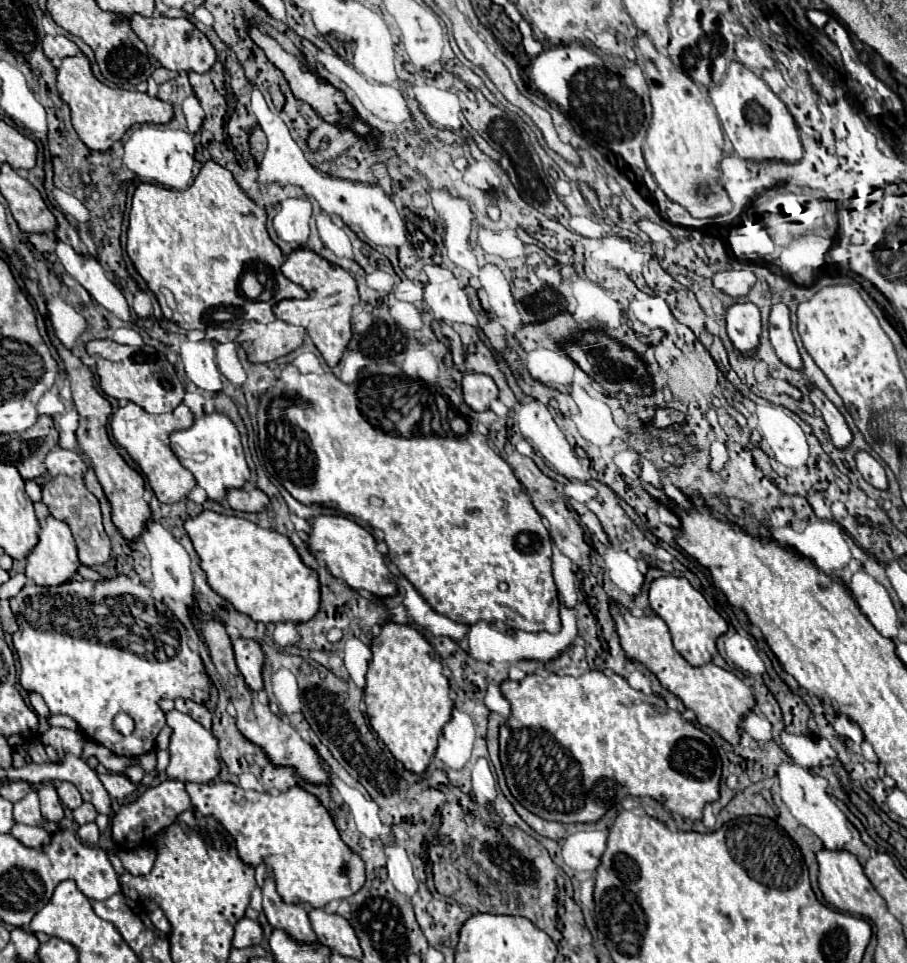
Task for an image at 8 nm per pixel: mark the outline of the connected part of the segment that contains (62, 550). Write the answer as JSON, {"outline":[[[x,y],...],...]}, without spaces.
{"outline":[[[49,514],[41,526],[37,544],[33,546],[33,550],[27,556],[27,566],[25,566],[27,578],[39,586],[55,586],[55,584],[63,584],[63,582],[71,580],[77,566],[79,566],[79,558],[77,558],[77,548],[75,548],[75,540],[73,540],[69,524],[63,520],[57,520]]]}

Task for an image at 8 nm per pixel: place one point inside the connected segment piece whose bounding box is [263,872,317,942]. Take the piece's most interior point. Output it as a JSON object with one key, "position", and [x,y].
{"position":[293,919]}

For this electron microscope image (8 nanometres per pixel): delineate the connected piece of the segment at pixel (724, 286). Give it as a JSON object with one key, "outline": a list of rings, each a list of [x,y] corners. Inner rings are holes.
{"outline":[[[725,270],[713,276],[713,286],[733,298],[743,298],[753,284],[755,274],[751,270]]]}

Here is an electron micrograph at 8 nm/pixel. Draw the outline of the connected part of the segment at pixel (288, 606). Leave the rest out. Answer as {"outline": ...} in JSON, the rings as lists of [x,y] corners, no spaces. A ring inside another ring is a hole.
{"outline":[[[213,510],[189,518],[185,530],[199,554],[209,586],[229,600],[233,608],[255,622],[303,624],[321,608],[319,576],[305,566],[291,540],[275,530],[265,530],[245,518],[223,516]]]}

